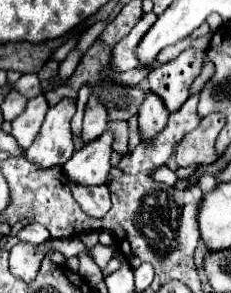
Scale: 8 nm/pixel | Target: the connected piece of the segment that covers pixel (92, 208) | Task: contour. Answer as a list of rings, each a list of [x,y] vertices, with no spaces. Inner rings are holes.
[[[72,183],[70,189],[81,209],[91,217],[102,218],[112,206],[110,191],[106,185],[100,185],[100,187],[78,187],[78,185]]]

